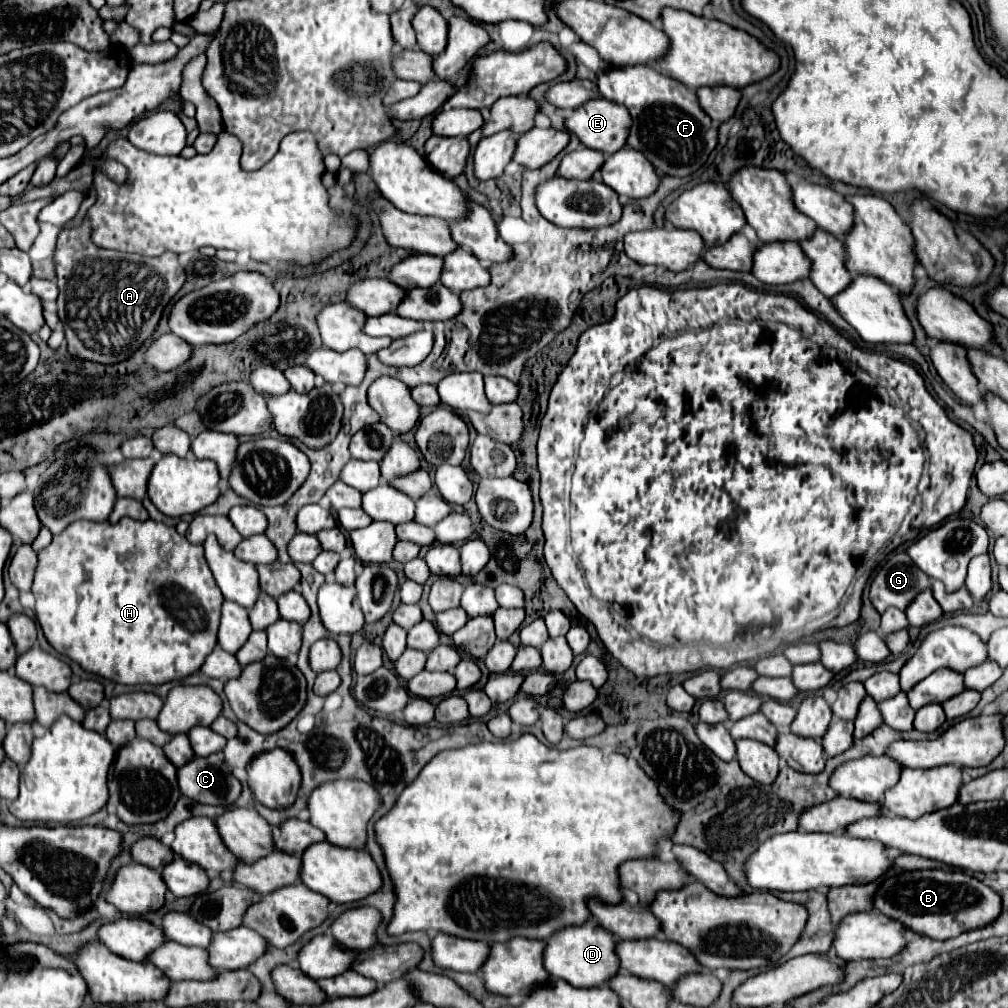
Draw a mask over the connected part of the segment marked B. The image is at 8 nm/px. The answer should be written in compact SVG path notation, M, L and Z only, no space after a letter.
M903 870L883 876L873 896L873 910L899 920L905 928L921 936L947 940L995 920L1001 912L1001 898L981 880L959 870Z

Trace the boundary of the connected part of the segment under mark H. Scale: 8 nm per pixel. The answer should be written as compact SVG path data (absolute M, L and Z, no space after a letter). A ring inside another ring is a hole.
M121 518L117 524L111 522L91 522L91 520L79 520L79 522L71 522L71 526L67 526L67 530L63 530L61 534L53 536L53 542L37 552L37 568L35 568L35 580L33 580L33 594L35 594L35 614L37 620L43 628L43 634L47 638L47 642L59 652L69 656L71 660L75 660L83 670L99 674L107 680L119 682L119 684L163 684L175 678L185 678L189 674L193 674L193 670L199 670L205 656L211 654L211 650L217 644L217 626L219 626L219 616L221 616L221 604L223 604L223 594L219 594L219 588L215 586L213 574L205 562L203 556L203 546L195 546L191 542L187 542L185 536L177 534L175 528L165 526L163 522L155 522L155 520L133 520L133 518ZM145 552L149 562L155 564L157 568L145 570L141 568L139 562L139 554Z

